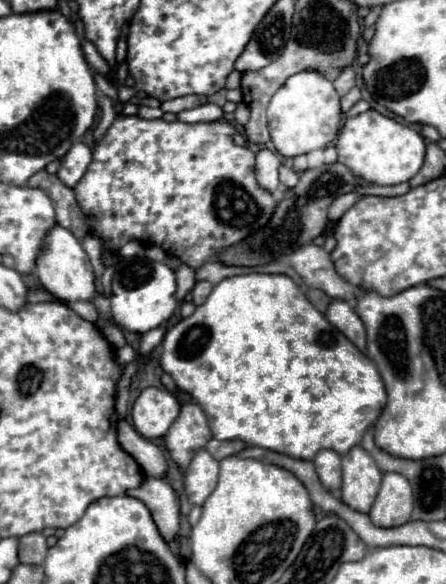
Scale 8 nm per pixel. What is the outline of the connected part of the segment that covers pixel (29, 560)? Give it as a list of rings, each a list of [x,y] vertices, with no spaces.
[[[28,533],[20,537],[20,549],[18,549],[20,563],[42,565],[46,553],[48,553],[48,543],[42,533]]]

